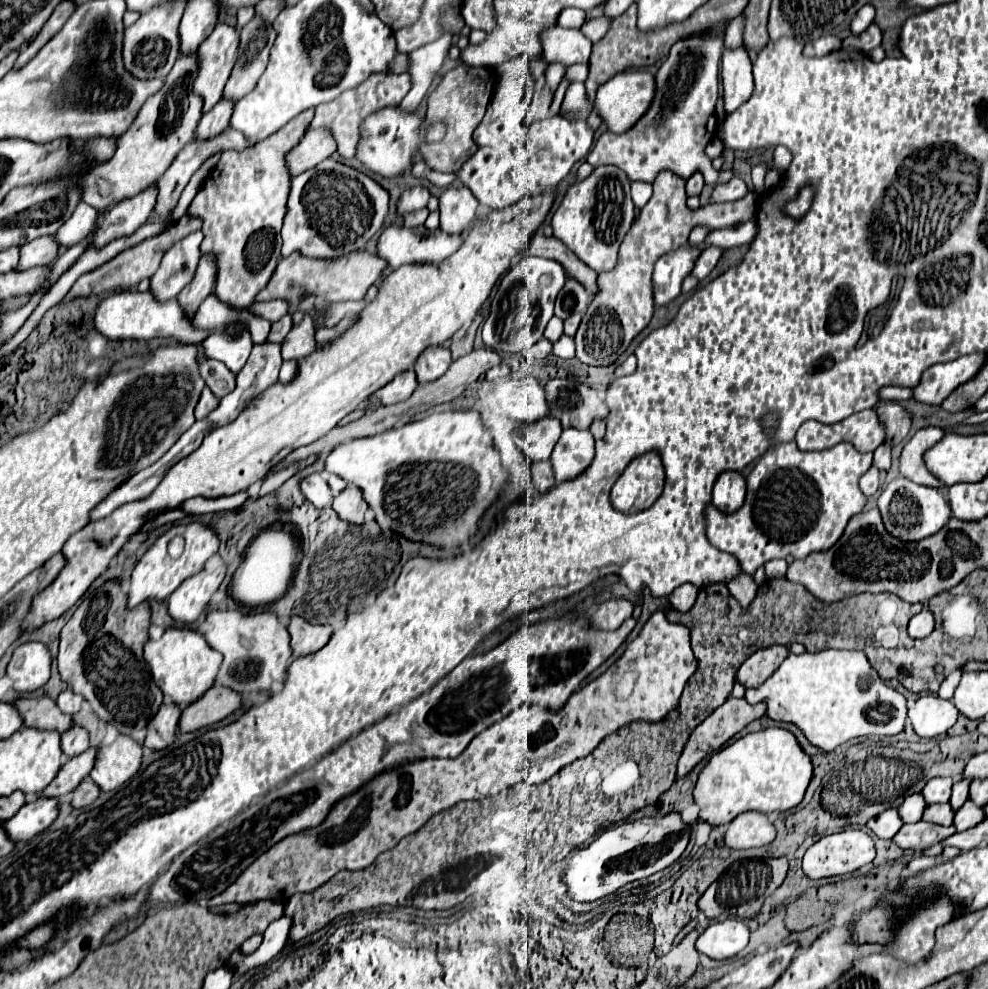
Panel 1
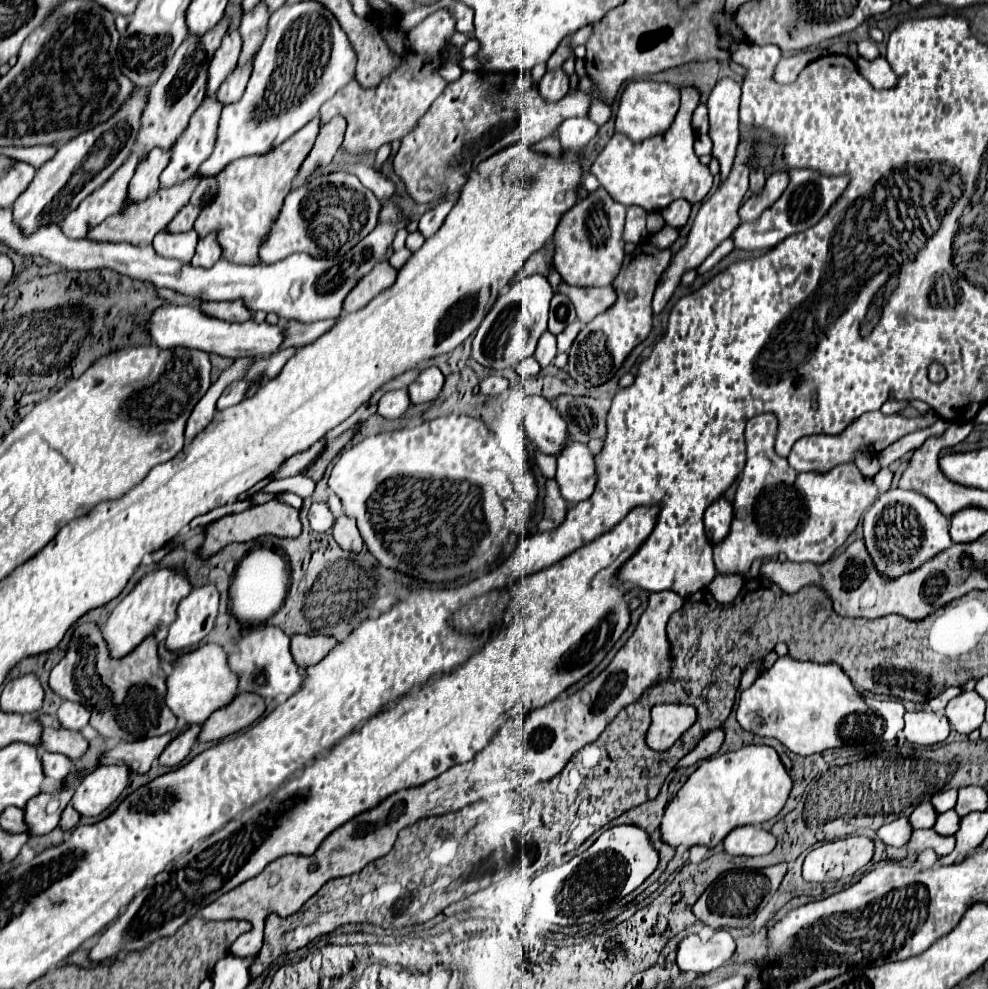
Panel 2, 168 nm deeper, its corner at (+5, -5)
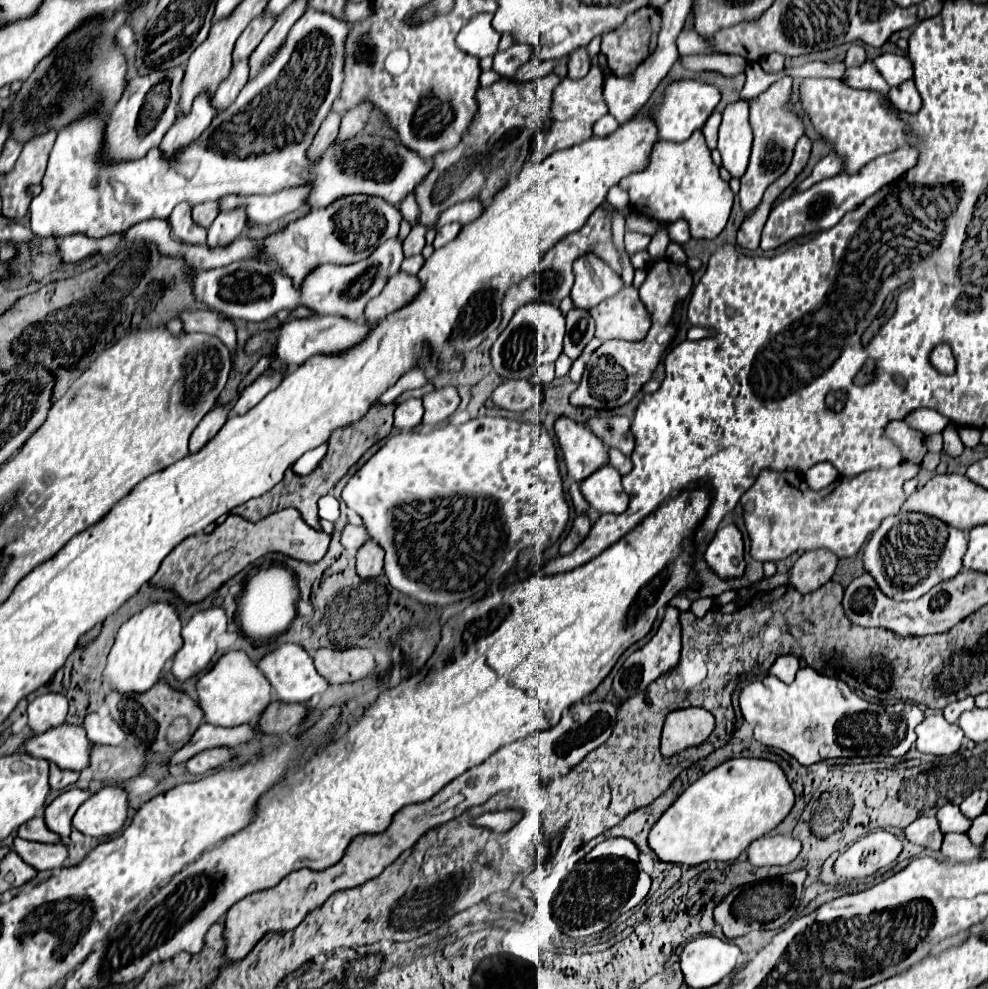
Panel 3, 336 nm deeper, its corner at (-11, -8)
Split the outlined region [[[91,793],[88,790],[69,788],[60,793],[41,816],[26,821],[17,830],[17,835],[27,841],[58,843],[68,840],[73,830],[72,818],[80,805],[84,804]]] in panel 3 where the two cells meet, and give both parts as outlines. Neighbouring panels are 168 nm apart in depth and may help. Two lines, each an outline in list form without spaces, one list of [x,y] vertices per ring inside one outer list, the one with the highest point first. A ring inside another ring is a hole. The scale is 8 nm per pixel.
[[[69,788],[60,793],[43,812],[45,823],[50,831],[57,833],[63,840],[68,840],[73,830],[72,818],[80,805],[84,804],[91,793],[88,790]]]
[[[43,815],[36,816],[30,821],[26,821],[26,823],[20,825],[17,832],[17,835],[20,836],[21,839],[26,839],[27,841],[58,843],[63,840],[57,835],[57,833],[54,833],[48,829]]]

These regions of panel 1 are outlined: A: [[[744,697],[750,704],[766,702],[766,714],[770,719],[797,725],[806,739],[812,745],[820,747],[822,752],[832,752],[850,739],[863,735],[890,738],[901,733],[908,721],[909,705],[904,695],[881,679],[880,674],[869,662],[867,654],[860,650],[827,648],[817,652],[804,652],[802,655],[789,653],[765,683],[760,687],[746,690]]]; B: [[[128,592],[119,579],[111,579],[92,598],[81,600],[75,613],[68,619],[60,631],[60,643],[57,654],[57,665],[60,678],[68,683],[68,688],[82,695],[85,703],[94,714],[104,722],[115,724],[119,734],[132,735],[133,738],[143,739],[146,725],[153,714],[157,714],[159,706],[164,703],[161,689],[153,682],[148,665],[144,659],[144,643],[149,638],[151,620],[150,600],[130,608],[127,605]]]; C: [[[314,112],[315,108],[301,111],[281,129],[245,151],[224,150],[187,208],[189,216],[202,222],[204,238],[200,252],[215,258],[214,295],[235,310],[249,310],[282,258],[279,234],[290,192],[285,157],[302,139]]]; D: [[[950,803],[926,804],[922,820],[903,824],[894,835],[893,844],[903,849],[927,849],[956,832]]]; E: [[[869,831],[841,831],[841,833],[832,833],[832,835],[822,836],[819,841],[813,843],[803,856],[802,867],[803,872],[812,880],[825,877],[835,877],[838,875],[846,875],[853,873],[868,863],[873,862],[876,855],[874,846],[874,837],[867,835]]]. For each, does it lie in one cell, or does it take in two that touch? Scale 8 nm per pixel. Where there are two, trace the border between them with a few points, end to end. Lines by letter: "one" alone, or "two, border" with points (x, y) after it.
A: one
B: one
C: one
D: two, border (921, 820), (944, 826), (952, 824)
E: one

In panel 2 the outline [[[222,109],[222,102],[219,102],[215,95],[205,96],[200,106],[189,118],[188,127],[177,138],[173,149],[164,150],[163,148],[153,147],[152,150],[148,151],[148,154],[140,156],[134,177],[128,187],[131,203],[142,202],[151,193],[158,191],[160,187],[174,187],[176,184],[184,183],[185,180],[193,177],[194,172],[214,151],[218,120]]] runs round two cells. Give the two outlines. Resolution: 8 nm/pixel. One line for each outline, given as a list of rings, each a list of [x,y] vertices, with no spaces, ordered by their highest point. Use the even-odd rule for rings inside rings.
[[[215,95],[205,96],[200,106],[189,118],[188,127],[184,129],[182,135],[177,138],[176,144],[174,144],[171,162],[164,168],[159,178],[161,187],[170,188],[178,183],[184,183],[185,180],[193,177],[194,172],[198,170],[200,165],[212,155],[216,143],[218,120],[222,109],[222,102],[219,102]]]
[[[153,147],[152,150],[148,151],[148,154],[140,156],[134,177],[128,187],[131,203],[142,202],[151,193],[160,189],[160,175],[171,162],[172,154],[173,149],[164,150]]]

